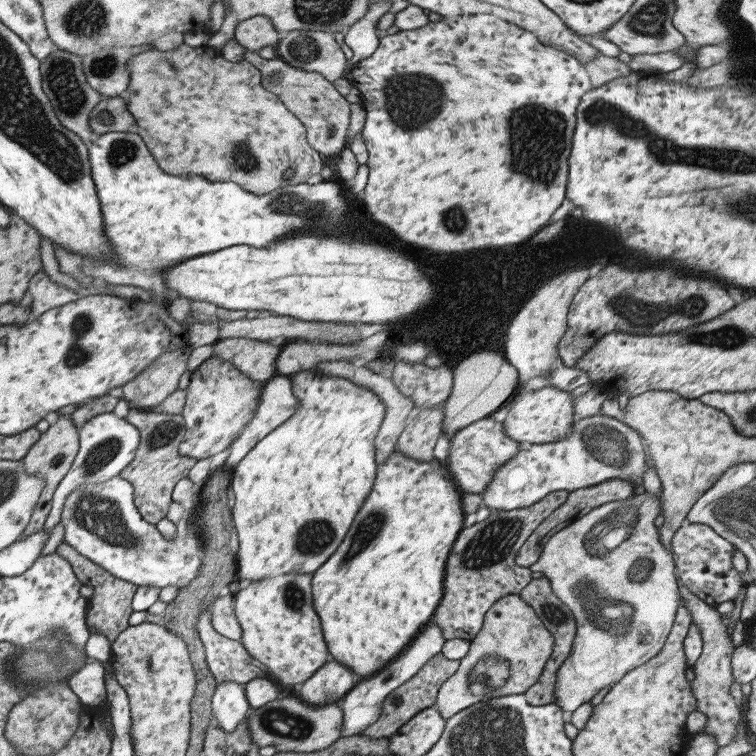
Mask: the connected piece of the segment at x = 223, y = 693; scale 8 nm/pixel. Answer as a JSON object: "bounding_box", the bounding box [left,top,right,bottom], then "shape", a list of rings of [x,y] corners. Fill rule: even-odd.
{"bounding_box":[210,680,250,733],"shape":[[[225,680],[221,684],[216,683],[210,704],[213,722],[226,733],[236,731],[238,723],[250,712],[244,685],[236,684],[231,680]]]}

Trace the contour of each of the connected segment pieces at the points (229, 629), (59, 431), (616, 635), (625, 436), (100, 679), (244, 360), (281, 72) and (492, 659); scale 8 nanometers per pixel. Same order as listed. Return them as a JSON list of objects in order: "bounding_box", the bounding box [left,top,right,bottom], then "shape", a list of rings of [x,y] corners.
[{"bounding_box":[210,593,242,641],"shape":[[[233,593],[217,597],[210,604],[211,623],[214,630],[222,634],[222,636],[226,636],[230,640],[240,641],[242,631],[235,615],[233,602]]]},{"bounding_box":[19,414,80,540],"shape":[[[59,414],[58,421],[50,425],[49,428],[41,434],[41,438],[34,443],[34,446],[28,451],[28,454],[22,458],[27,473],[44,477],[46,484],[43,488],[41,498],[38,499],[38,505],[36,505],[36,509],[34,509],[30,522],[25,528],[25,531],[19,536],[19,540],[33,535],[45,526],[46,519],[50,514],[51,505],[53,504],[54,491],[62,478],[64,478],[64,475],[69,471],[79,451],[79,431],[80,429],[74,424],[71,415]]]},{"bounding_box":[529,489,682,713],"shape":[[[644,489],[635,490],[627,500],[614,500],[608,504],[602,504],[593,508],[589,513],[576,519],[570,526],[554,533],[550,540],[546,541],[539,559],[529,566],[532,572],[540,572],[544,578],[549,580],[552,592],[573,612],[576,621],[576,636],[570,649],[570,654],[557,670],[557,677],[554,687],[555,704],[566,712],[574,713],[582,705],[592,700],[602,688],[612,687],[631,670],[637,669],[651,658],[654,658],[664,646],[665,640],[673,627],[677,608],[682,603],[679,593],[678,578],[675,572],[675,557],[662,543],[659,535],[659,528],[654,520],[661,514],[662,500],[656,498],[651,492]]]},{"bounding_box":[483,416,647,511],"shape":[[[611,416],[577,418],[573,431],[562,440],[546,444],[522,445],[507,462],[499,466],[486,486],[483,504],[496,511],[530,508],[556,491],[575,491],[610,479],[634,482],[647,469],[643,438],[630,425]]]},{"bounding_box":[68,661,107,708],"shape":[[[95,661],[83,665],[82,669],[68,679],[69,687],[88,708],[100,708],[107,700],[105,687],[105,665]]]},{"bounding_box":[213,338,280,382],"shape":[[[220,338],[213,344],[213,354],[232,362],[252,380],[266,382],[278,373],[275,368],[280,352],[279,342],[245,338]]]},{"bounding_box":[245,50,351,156],"shape":[[[254,50],[245,52],[245,58],[261,72],[261,83],[286,105],[286,108],[300,119],[307,132],[308,144],[324,156],[336,156],[348,146],[347,132],[350,126],[351,108],[345,97],[319,72],[306,72],[290,66],[280,58],[265,59]]]},{"bounding_box":[434,594,554,720],"shape":[[[519,594],[503,596],[487,610],[483,625],[478,634],[470,641],[469,651],[464,658],[460,659],[461,663],[457,671],[442,683],[434,706],[438,708],[438,713],[442,718],[448,720],[461,710],[469,708],[481,700],[525,694],[538,680],[553,648],[554,637],[536,616],[535,610],[525,600],[522,600]]]}]

